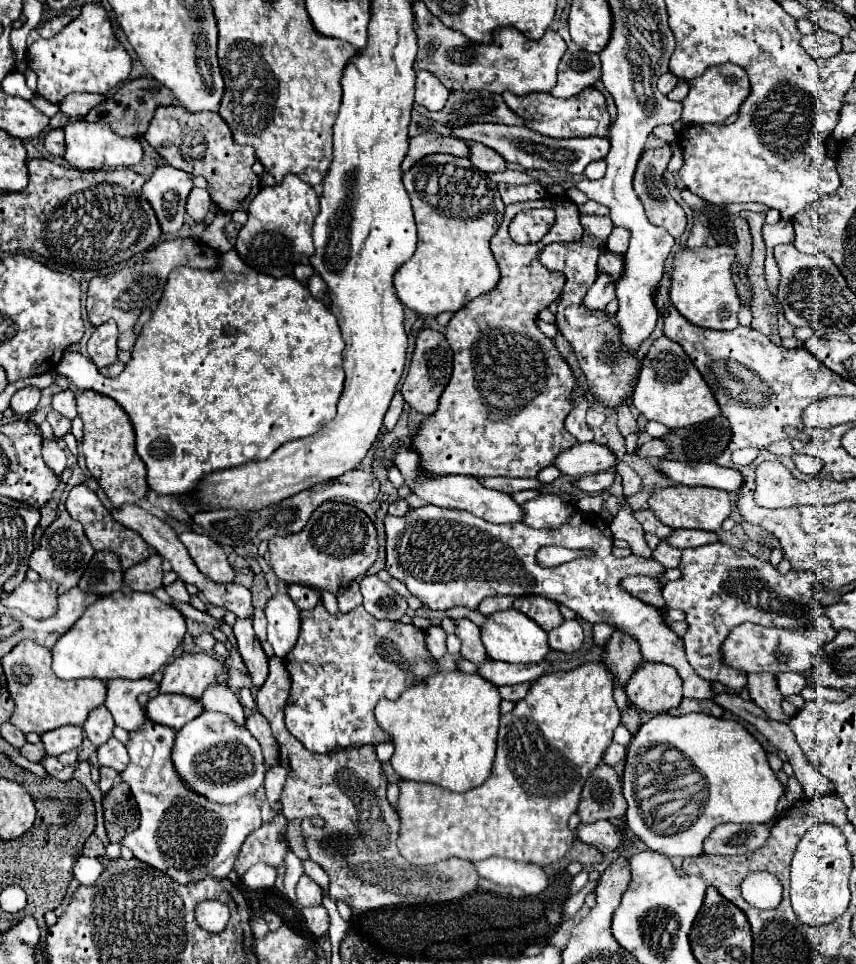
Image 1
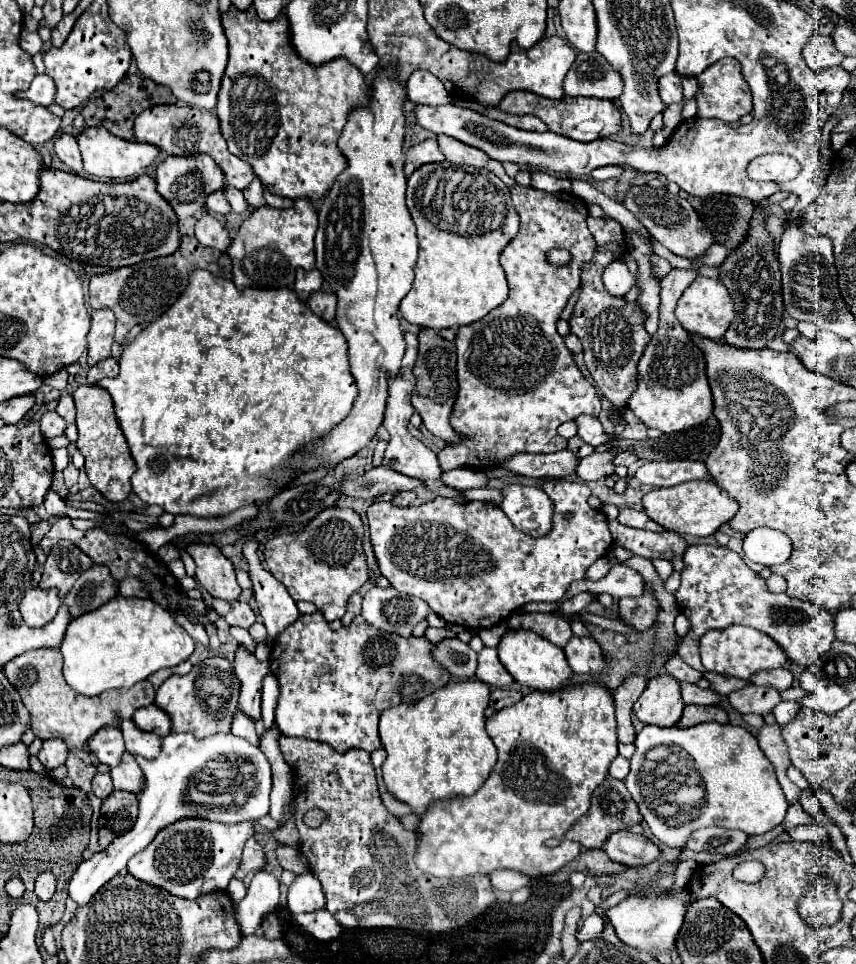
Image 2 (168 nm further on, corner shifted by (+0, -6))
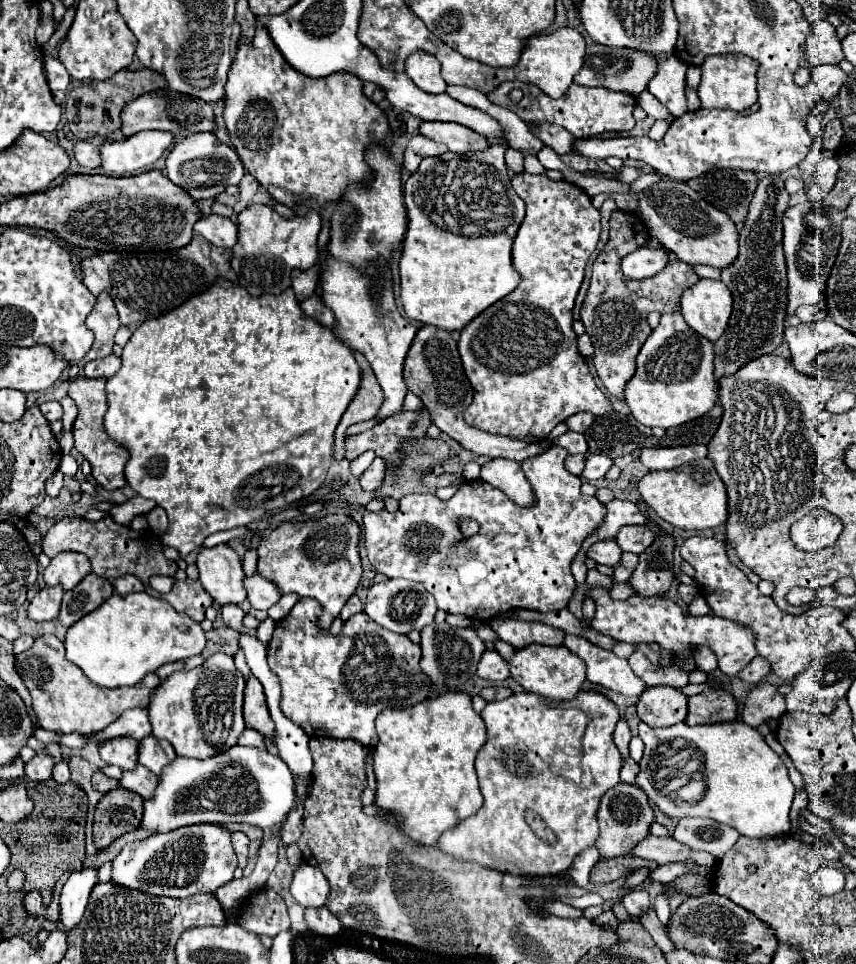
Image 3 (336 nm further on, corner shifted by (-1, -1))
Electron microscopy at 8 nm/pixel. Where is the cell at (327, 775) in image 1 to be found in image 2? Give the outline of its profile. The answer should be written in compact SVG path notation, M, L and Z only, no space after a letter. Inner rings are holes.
M280 736L280 750L282 750L282 756L284 760L294 768L294 804L296 804L296 810L294 810L294 820L296 820L296 828L300 832L300 852L302 856L306 856L308 860L308 866L310 866L310 872L320 880L322 884L322 890L326 894L326 910L346 928L412 928L412 930L420 930L420 932L448 932L448 930L454 930L454 928L460 928L460 926L466 926L470 920L474 920L478 914L482 914L496 898L494 898L494 892L492 892L492 884L490 884L490 878L486 874L474 874L474 876L464 876L464 878L452 878L452 880L446 880L446 878L434 878L430 874L424 874L422 870L418 870L414 866L414 854L416 854L416 848L418 848L418 838L416 838L416 832L410 832L402 826L402 822L392 816L382 800L380 800L380 792L378 792L378 782L376 782L376 772L374 772L374 766L372 766L372 760L370 760L370 754L366 750L350 750L348 754L338 754L336 750L332 750L330 746L322 744L322 742L314 742L314 740L306 740L306 738L288 738L288 736ZM312 808L320 808L326 812L326 820L318 826L318 828L308 828L304 824L304 814Z

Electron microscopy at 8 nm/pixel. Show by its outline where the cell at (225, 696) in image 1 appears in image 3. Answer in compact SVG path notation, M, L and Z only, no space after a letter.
M245 729L243 735L239 737L239 743L241 743L241 745L247 745L247 747L255 747L255 749L265 749L263 735L257 733L255 729Z

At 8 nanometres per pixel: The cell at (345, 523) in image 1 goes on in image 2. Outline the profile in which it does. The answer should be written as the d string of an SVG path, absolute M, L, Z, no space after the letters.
M326 508L322 510L302 532L296 534L282 534L282 536L274 536L272 540L268 540L266 550L264 550L264 558L266 558L266 566L272 572L274 578L278 578L286 590L290 592L290 596L298 602L298 600L308 600L312 604L316 604L316 608L324 614L324 618L328 622L342 618L346 614L346 602L348 598L358 592L360 586L364 586L364 582L368 580L368 564L366 564L366 554L364 554L364 526L360 516L350 510L350 508Z

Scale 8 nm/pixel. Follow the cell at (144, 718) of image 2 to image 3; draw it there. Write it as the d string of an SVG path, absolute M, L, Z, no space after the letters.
M127 709L117 721L113 721L113 725L105 727L101 733L93 733L93 741L97 745L109 739L117 739L117 737L131 737L131 739L141 741L147 735L151 735L147 709Z

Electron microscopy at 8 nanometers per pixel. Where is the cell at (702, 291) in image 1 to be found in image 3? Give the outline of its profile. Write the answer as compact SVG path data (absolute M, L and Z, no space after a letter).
M701 279L685 289L681 297L681 315L687 325L709 341L717 341L731 317L731 293L723 281Z

